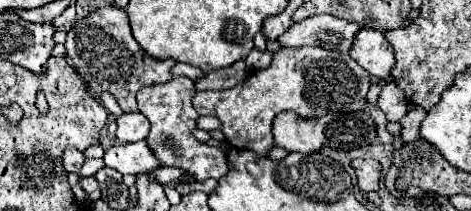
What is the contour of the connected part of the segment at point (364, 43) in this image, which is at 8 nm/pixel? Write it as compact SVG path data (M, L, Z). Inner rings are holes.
M361 28L353 40L349 56L363 66L371 76L385 78L395 64L393 46L387 42L383 32L373 28Z

